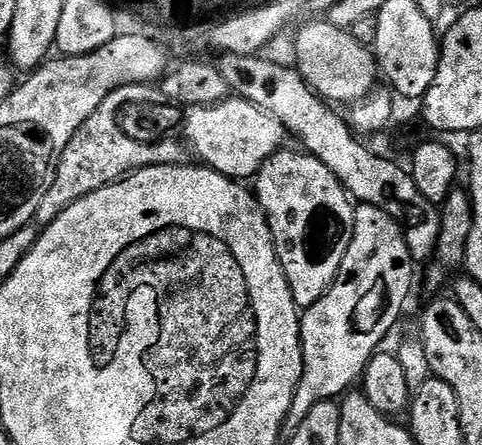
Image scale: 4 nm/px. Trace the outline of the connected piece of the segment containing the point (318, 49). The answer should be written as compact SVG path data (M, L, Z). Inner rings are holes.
M326 19L312 20L316 21L302 26L296 37L295 68L304 76L310 88L315 89L327 102L361 101L372 92L378 81L378 66L373 50L358 43L349 30L334 27Z

